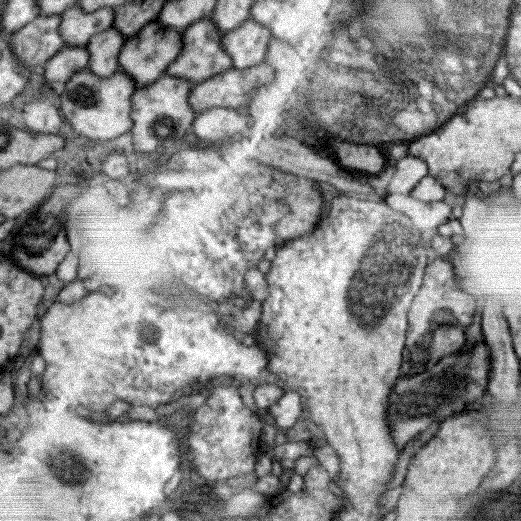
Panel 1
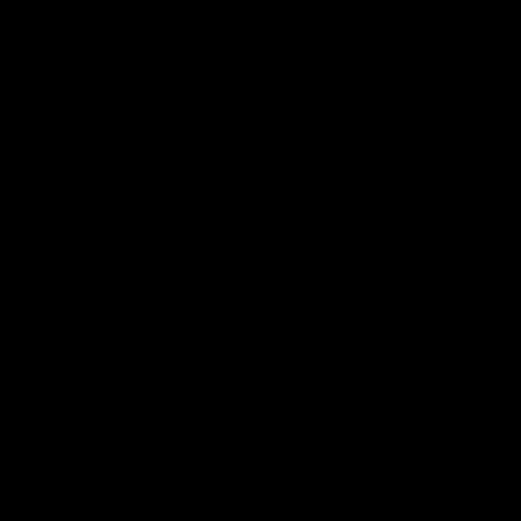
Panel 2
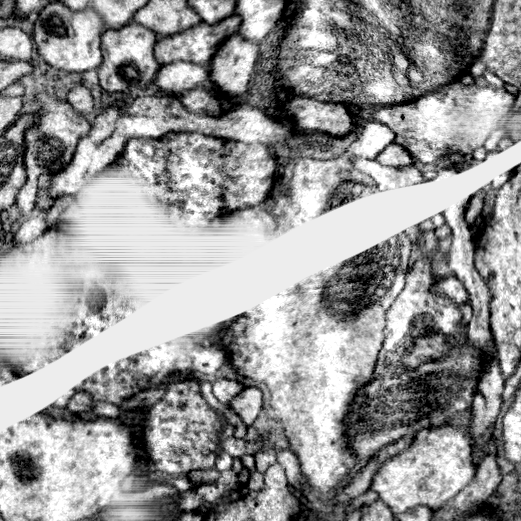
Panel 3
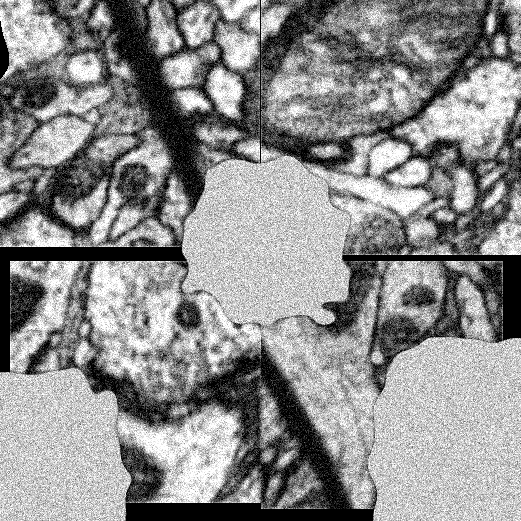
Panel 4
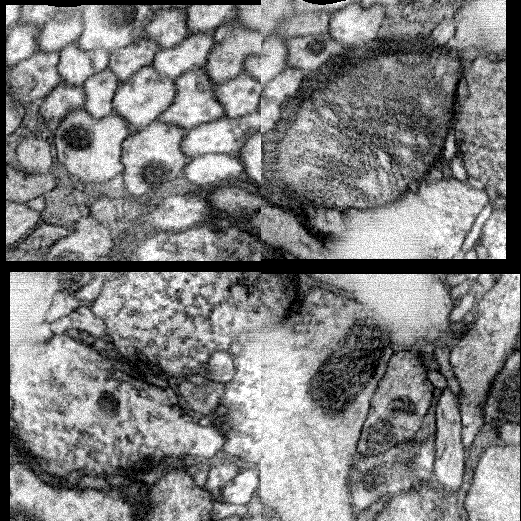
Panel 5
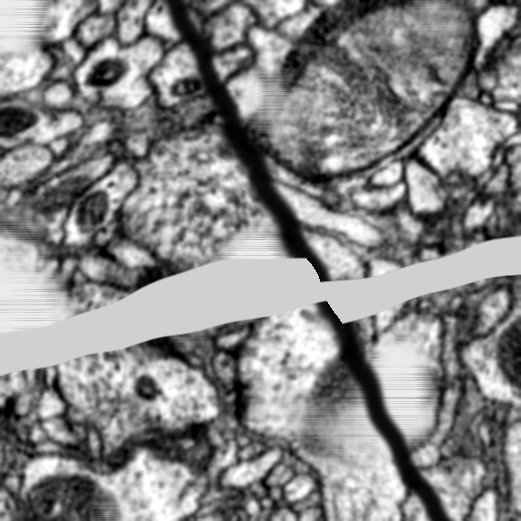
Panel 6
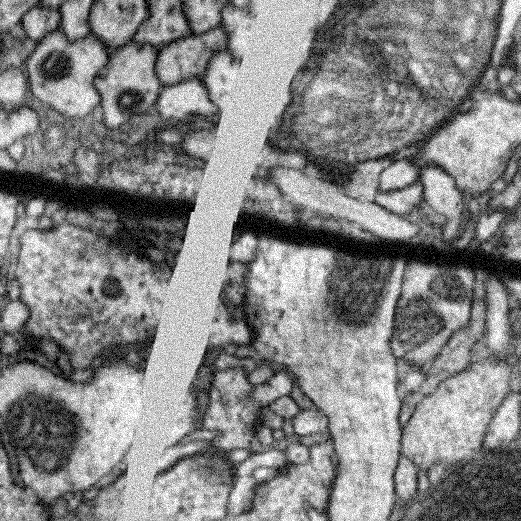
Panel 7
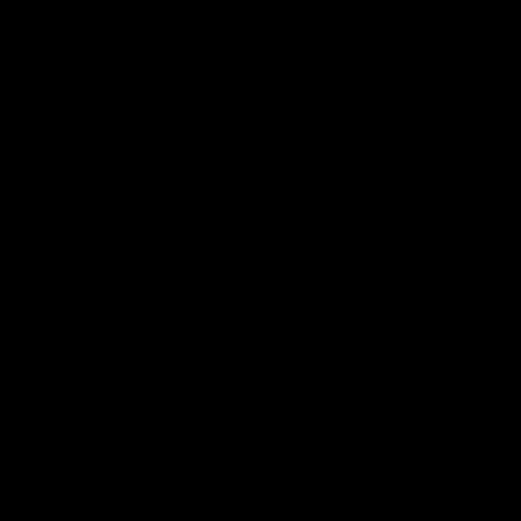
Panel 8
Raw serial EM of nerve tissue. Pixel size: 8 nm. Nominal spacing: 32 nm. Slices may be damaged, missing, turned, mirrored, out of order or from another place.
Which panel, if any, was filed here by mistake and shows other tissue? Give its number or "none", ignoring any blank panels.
none

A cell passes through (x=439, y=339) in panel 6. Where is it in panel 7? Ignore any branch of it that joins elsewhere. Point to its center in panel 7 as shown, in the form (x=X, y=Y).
(x=438, y=292)

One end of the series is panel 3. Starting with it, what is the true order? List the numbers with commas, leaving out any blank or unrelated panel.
3, 1, 5, 4, 7, 6

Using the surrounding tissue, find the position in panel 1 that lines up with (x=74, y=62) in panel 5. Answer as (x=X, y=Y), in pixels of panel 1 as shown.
(x=78, y=20)

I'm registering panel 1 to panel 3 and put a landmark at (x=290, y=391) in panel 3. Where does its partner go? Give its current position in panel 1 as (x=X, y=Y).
(x=330, y=394)

